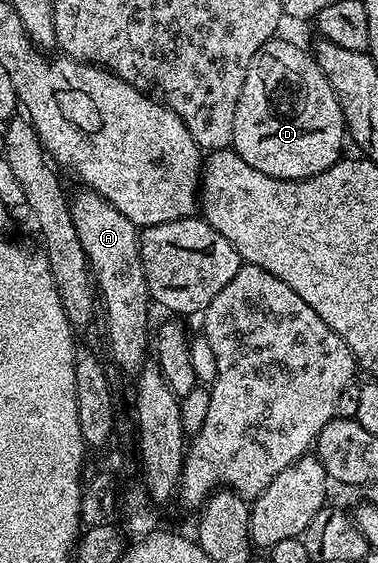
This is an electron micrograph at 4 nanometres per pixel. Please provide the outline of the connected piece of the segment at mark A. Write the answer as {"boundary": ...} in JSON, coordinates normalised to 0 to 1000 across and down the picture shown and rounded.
{"boundary":[[[212,336],[201,348],[196,345],[188,348],[185,366],[206,428],[217,428],[233,472],[249,483],[249,510],[270,540],[286,623],[323,657],[368,661],[386,643],[381,629],[394,629],[397,623],[397,581],[392,588],[397,526],[386,485],[370,462],[365,407],[257,339]]]}

